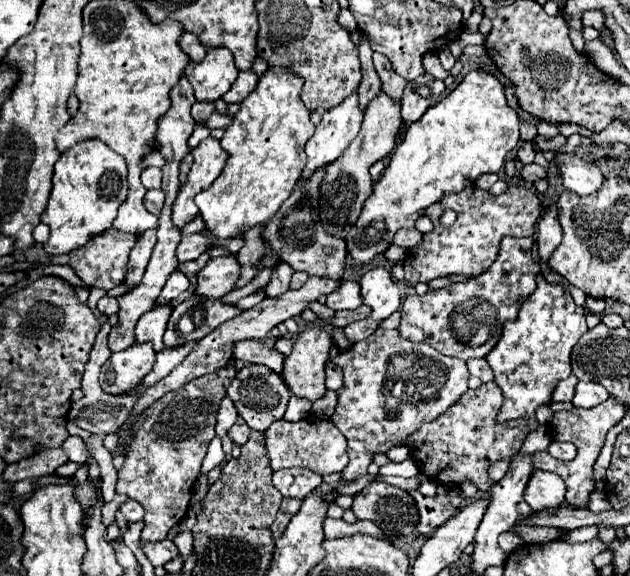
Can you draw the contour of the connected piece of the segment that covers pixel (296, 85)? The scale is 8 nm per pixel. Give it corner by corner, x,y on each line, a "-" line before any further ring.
267,68
257,88
239,104
239,112
233,116
233,122
225,128
225,136
221,138
221,148
229,154
227,164
221,176
207,188
195,196
195,204
199,206
199,214
205,220
205,226
211,234
219,238
237,238
243,236
255,224
265,224
275,216
279,206
291,196
295,182
301,176
301,168
305,168
305,144
313,136
313,122
309,120
309,110
301,102
301,86
303,78
289,68

